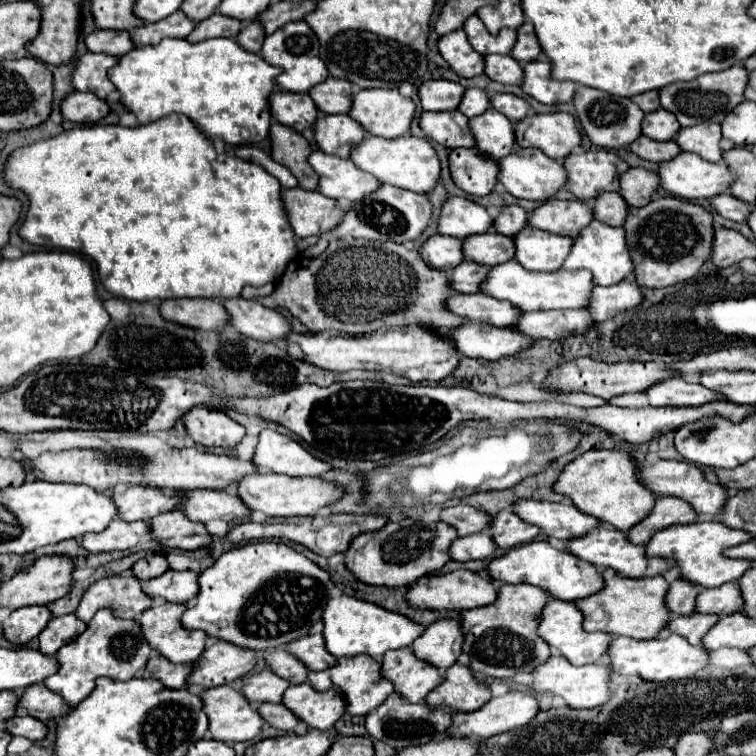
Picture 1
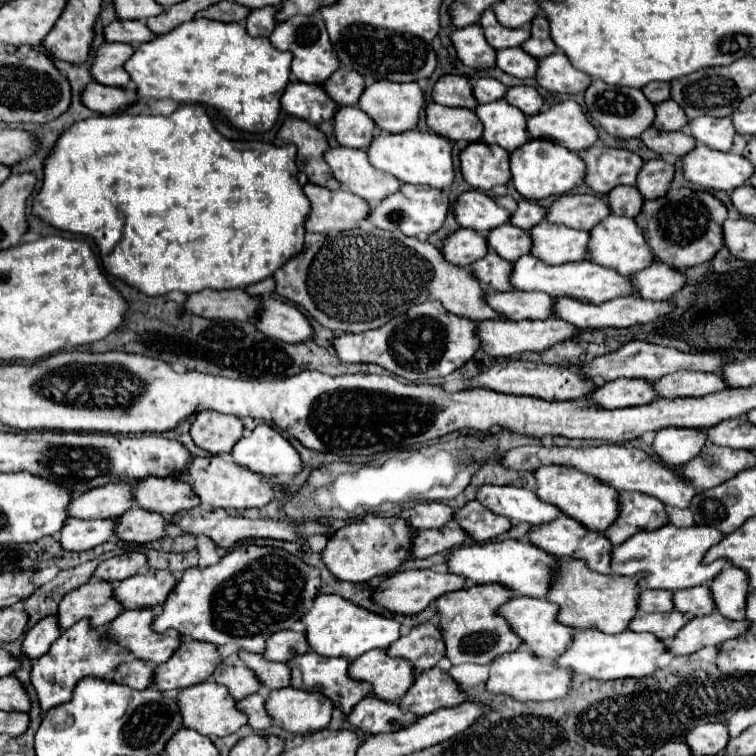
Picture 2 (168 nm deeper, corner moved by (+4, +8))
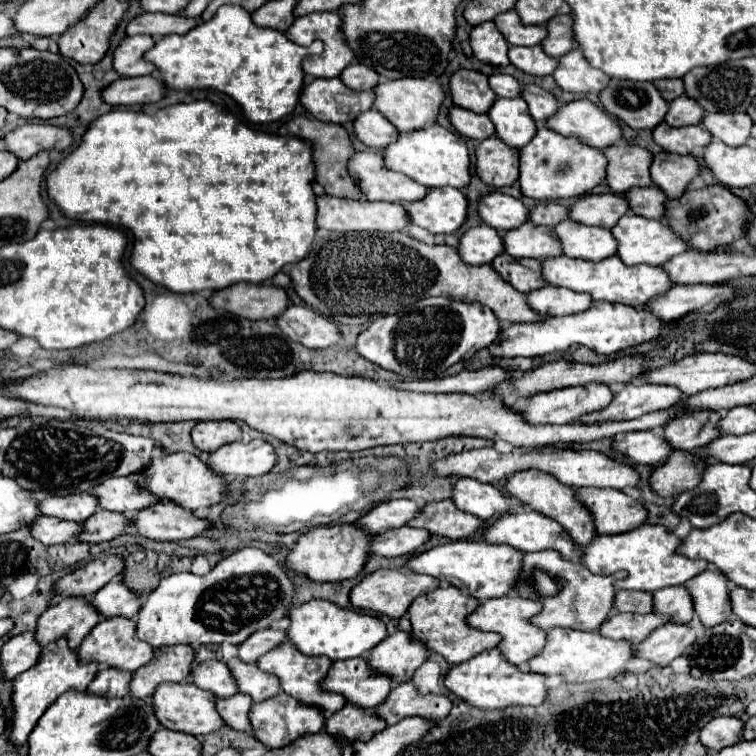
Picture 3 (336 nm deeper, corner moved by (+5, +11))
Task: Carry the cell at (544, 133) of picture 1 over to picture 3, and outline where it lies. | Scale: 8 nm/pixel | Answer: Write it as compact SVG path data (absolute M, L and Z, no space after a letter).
M575 100L561 106L559 112L547 120L547 126L599 150L623 138L621 126L589 100Z

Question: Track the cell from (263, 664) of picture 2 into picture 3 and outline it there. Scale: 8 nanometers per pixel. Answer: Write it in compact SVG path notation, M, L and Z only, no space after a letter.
M237 656L227 660L227 668L235 678L235 684L239 692L249 694L253 702L263 702L267 698L273 698L279 692L279 680L263 670L259 670L255 664L243 664Z

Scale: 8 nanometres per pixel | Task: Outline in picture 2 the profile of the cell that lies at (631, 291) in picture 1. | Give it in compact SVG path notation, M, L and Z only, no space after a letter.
M656 261L650 267L636 271L628 277L632 295L640 295L646 301L664 301L684 285L684 275L668 265Z

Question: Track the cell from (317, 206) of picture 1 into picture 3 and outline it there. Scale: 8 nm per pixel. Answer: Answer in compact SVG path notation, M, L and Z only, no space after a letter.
M325 196L317 198L319 214L317 214L317 226L333 232L403 232L409 226L409 214L401 204L395 202L357 202L357 200L347 200L347 198L335 198L335 196Z

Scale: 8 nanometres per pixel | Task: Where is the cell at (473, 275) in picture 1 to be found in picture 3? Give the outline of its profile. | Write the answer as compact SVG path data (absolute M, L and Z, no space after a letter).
M503 252L491 266L503 276L503 280L507 280L515 288L519 288L519 292L529 294L537 288L547 286L545 278L541 276L541 260L535 260L535 258L517 260Z

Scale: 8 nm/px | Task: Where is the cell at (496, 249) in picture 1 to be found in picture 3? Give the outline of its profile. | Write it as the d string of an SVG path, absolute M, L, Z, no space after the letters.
M523 224L515 232L507 232L503 236L505 250L511 256L521 258L547 258L547 256L561 256L563 248L555 236L555 232L547 226Z

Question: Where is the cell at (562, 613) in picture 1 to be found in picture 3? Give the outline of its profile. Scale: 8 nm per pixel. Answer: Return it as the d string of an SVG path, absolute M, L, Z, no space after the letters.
M519 596L491 598L491 600L481 602L467 616L467 624L481 632L499 634L501 636L501 642L497 644L499 652L505 656L505 660L509 664L523 666L531 656L535 656L535 652L539 652L539 648L543 648L543 636L547 636L547 632L543 632L541 628L533 628L533 624L529 622L531 616L535 616L535 612L539 612L539 604L535 604L533 600L527 600L527 598L519 598Z

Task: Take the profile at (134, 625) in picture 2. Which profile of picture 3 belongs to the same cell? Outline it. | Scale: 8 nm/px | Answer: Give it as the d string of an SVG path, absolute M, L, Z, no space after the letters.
M113 618L113 620L99 620L99 624L89 632L89 636L83 640L83 644L77 650L77 656L81 662L97 662L107 664L109 668L135 672L147 660L151 660L153 648L149 644L143 644L141 640L135 640L135 622L129 618Z

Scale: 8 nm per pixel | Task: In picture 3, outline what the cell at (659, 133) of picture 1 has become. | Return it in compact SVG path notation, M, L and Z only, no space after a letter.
M679 96L671 102L665 122L671 126L687 126L687 124L701 124L705 112L703 108L689 96Z

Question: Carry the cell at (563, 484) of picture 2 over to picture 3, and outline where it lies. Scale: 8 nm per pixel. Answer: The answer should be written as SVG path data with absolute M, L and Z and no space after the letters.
M535 470L515 472L513 476L507 478L505 488L507 488L509 496L521 500L525 506L533 508L535 512L559 522L563 526L563 530L571 536L575 546L587 546L587 542L593 540L595 528L591 524L591 516L587 516L587 508L581 508L579 500L575 500L573 488L567 488L565 484L557 484L557 480L551 480L551 476L547 476L543 472L535 472Z

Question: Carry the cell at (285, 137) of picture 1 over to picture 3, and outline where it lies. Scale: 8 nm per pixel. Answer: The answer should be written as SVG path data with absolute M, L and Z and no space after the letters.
M293 116L291 120L287 120L279 128L279 134L295 134L299 138L305 138L305 140L313 142L313 158L315 158L315 166L317 166L317 182L325 188L325 192L329 196L365 200L365 194L361 192L361 188L355 184L355 180L347 172L347 162L355 154L355 150L353 150L349 132L343 126L321 122L321 120L311 118L311 116Z

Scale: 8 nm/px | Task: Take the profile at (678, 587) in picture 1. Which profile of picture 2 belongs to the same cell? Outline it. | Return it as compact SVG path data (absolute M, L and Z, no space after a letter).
M644 589L640 593L640 611L652 613L652 611L674 611L672 591L656 591L656 589Z

